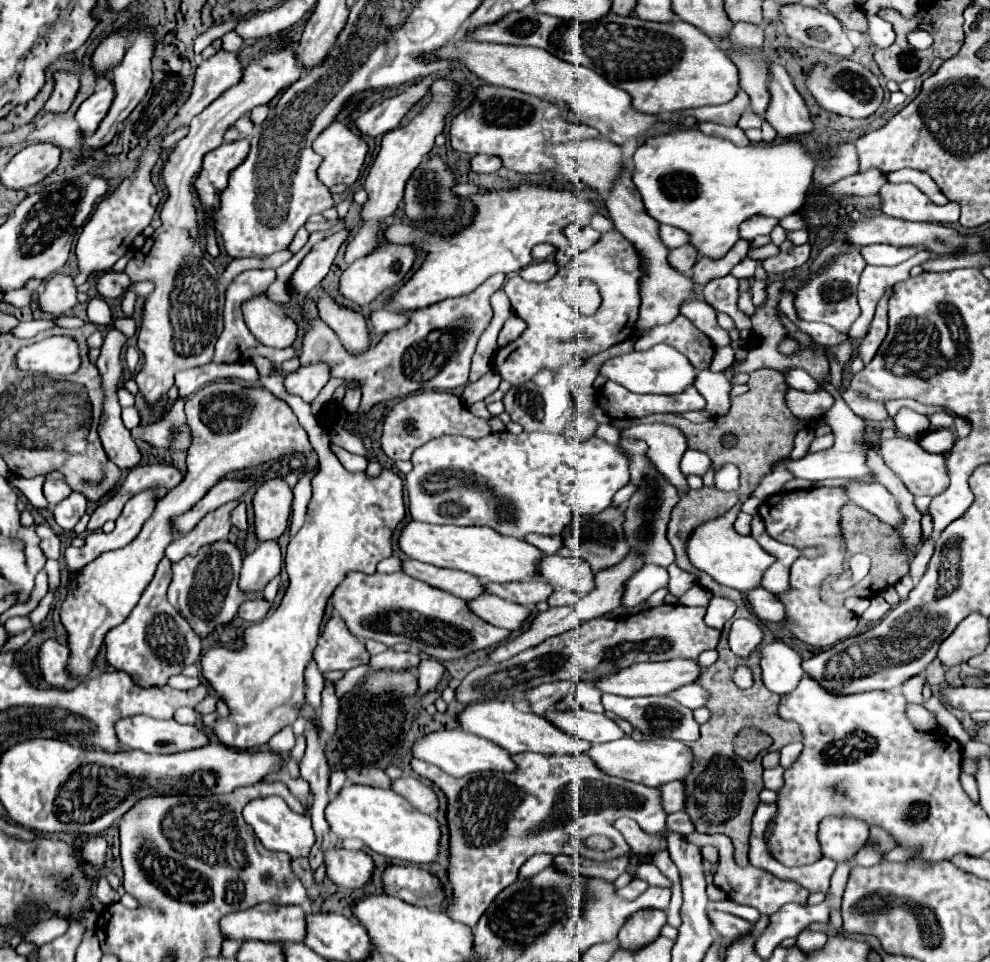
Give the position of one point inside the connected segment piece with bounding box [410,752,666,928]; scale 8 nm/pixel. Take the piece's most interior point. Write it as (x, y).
(549, 804)

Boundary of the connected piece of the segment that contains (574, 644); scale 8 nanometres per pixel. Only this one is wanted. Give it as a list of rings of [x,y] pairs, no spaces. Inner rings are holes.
[[[662,604],[632,616],[614,620],[596,618],[562,636],[546,640],[538,648],[528,648],[502,664],[484,664],[472,670],[456,690],[462,704],[492,700],[524,692],[544,682],[558,680],[594,680],[598,676],[616,672],[636,662],[664,662],[664,660],[696,660],[706,650],[716,650],[720,632],[704,624],[706,608],[690,608],[682,604]],[[618,660],[618,662],[612,662]]]

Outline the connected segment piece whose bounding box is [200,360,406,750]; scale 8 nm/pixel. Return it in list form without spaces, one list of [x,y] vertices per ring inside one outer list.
[[[250,360],[250,362],[254,362],[254,366],[260,368],[262,386],[268,388],[274,396],[282,398],[298,416],[302,428],[308,432],[309,441],[318,455],[319,469],[318,474],[312,478],[312,500],[308,504],[306,522],[288,544],[286,572],[290,576],[290,586],[286,590],[286,596],[282,598],[282,604],[272,614],[268,614],[266,620],[256,622],[244,630],[244,646],[238,652],[228,650],[228,648],[210,648],[202,656],[202,662],[200,662],[202,676],[212,686],[212,690],[228,704],[228,710],[230,710],[230,716],[218,718],[212,730],[218,742],[234,750],[252,750],[252,748],[268,744],[274,734],[278,734],[284,726],[294,724],[296,718],[302,716],[300,710],[302,710],[302,704],[306,704],[304,670],[314,656],[314,648],[318,646],[320,626],[324,620],[328,598],[332,596],[334,588],[342,582],[346,572],[350,570],[358,570],[364,574],[376,572],[376,564],[392,554],[390,536],[406,512],[404,490],[402,490],[404,486],[398,474],[394,474],[390,468],[382,468],[382,472],[376,478],[370,478],[366,472],[358,472],[358,474],[348,472],[330,450],[328,432],[312,416],[310,404],[306,404],[298,396],[290,396],[284,392],[282,378],[272,372],[274,364],[270,360]]]

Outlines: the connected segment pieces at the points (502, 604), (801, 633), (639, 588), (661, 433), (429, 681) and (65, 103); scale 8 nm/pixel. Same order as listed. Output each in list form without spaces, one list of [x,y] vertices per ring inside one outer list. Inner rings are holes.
[[[480,594],[474,600],[468,600],[468,608],[480,616],[484,622],[498,626],[498,628],[506,628],[506,630],[518,630],[520,624],[528,618],[530,610],[526,606],[508,602],[508,600],[500,600],[494,594]]]
[[[810,488],[810,490],[794,490],[794,492],[778,492],[770,496],[760,508],[758,514],[762,516],[768,534],[784,544],[792,544],[798,550],[802,548],[824,548],[824,554],[818,558],[804,558],[800,556],[792,564],[790,588],[782,592],[778,598],[786,608],[784,626],[802,642],[818,648],[834,646],[836,642],[850,638],[856,630],[858,618],[848,610],[838,610],[820,600],[820,582],[826,576],[838,576],[842,572],[844,560],[844,540],[838,528],[840,508],[846,502],[846,494],[842,488]]]
[[[648,564],[646,568],[640,568],[634,572],[626,584],[624,584],[624,594],[622,594],[622,606],[638,606],[644,602],[650,594],[654,594],[658,588],[668,584],[668,572],[666,568],[658,568],[654,564]]]
[[[636,424],[636,426],[630,426],[630,428],[624,428],[622,430],[622,436],[624,438],[638,438],[638,440],[644,440],[648,444],[648,458],[652,460],[654,466],[658,466],[658,472],[662,472],[676,488],[678,492],[688,492],[688,484],[686,484],[686,478],[684,474],[680,472],[680,458],[682,454],[688,450],[688,444],[686,444],[686,434],[676,428],[676,426],[670,426],[670,424]]]
[[[424,656],[424,660],[422,660],[420,666],[418,666],[418,684],[420,684],[420,692],[426,694],[426,692],[434,690],[434,688],[438,686],[438,682],[440,682],[442,674],[444,674],[442,662],[438,662],[438,660],[430,658],[430,656]]]
[[[56,72],[54,74],[54,90],[48,98],[48,102],[44,104],[44,108],[48,112],[66,112],[78,92],[78,78],[72,72]]]

